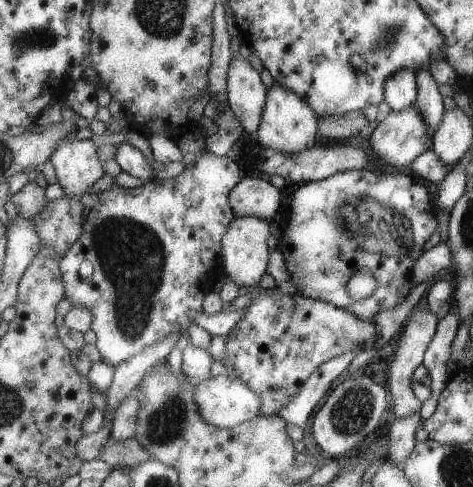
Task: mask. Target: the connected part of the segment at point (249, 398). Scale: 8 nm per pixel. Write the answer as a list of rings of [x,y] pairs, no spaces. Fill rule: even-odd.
[[[217,376],[197,381],[196,402],[199,404],[203,419],[220,428],[234,428],[262,415],[262,397],[254,392],[243,380],[235,376]]]

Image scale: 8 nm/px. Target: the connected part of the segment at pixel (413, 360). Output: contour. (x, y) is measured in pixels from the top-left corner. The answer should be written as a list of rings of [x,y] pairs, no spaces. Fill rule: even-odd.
[[[425,302],[414,308],[410,318],[403,327],[398,346],[393,357],[389,361],[386,372],[387,389],[391,397],[391,406],[393,406],[393,418],[404,418],[412,413],[420,412],[423,402],[414,394],[412,384],[414,373],[424,364],[424,357],[428,347],[431,345],[440,319],[429,309]]]

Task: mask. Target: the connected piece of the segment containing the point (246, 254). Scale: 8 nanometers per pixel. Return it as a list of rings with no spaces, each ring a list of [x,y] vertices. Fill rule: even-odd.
[[[236,216],[230,225],[222,241],[223,257],[226,259],[224,268],[241,287],[247,287],[253,291],[261,282],[263,274],[268,273],[271,252],[267,246],[269,236],[271,236],[271,226],[266,219]]]

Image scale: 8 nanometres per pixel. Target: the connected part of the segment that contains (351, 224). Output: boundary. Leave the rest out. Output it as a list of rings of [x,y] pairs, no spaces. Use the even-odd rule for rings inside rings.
[[[353,170],[335,174],[323,181],[312,181],[297,188],[293,194],[292,203],[290,204],[289,222],[279,244],[279,250],[288,263],[288,268],[292,275],[291,283],[301,292],[301,295],[318,298],[327,303],[333,303],[337,307],[342,307],[344,310],[350,311],[363,321],[371,322],[375,314],[378,314],[384,309],[394,308],[401,302],[404,302],[406,297],[415,289],[415,286],[417,286],[414,284],[411,274],[413,274],[415,262],[424,253],[422,250],[423,244],[431,238],[431,235],[433,232],[436,232],[435,230],[437,230],[437,226],[439,226],[437,218],[431,214],[433,206],[431,206],[428,188],[425,188],[426,183],[413,179],[414,177],[407,172],[402,172],[401,174],[388,174],[385,172],[385,174],[381,174],[381,172],[373,172],[373,170]],[[368,266],[371,268],[371,272],[377,280],[377,291],[368,298],[356,300],[347,289],[348,283],[358,271],[363,271]]]

